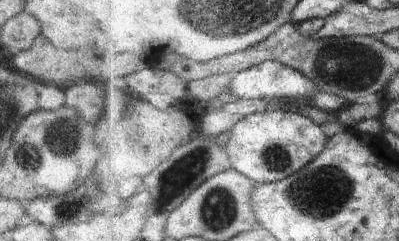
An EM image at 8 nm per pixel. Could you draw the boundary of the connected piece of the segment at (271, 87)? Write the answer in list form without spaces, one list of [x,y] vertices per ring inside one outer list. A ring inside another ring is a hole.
[[[266,62],[262,66],[240,72],[232,80],[230,92],[240,98],[264,96],[302,96],[314,90],[314,82],[304,78],[290,66],[280,62]]]

